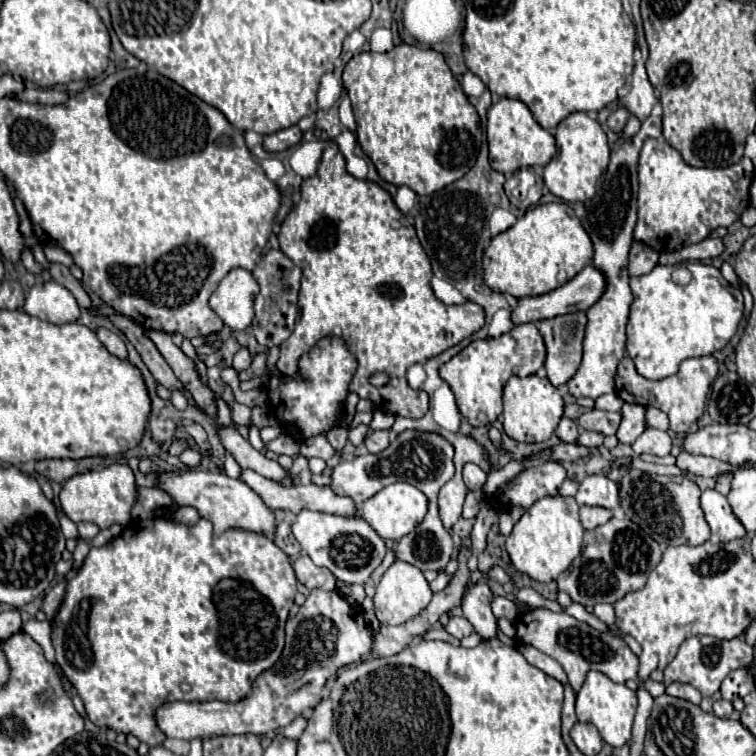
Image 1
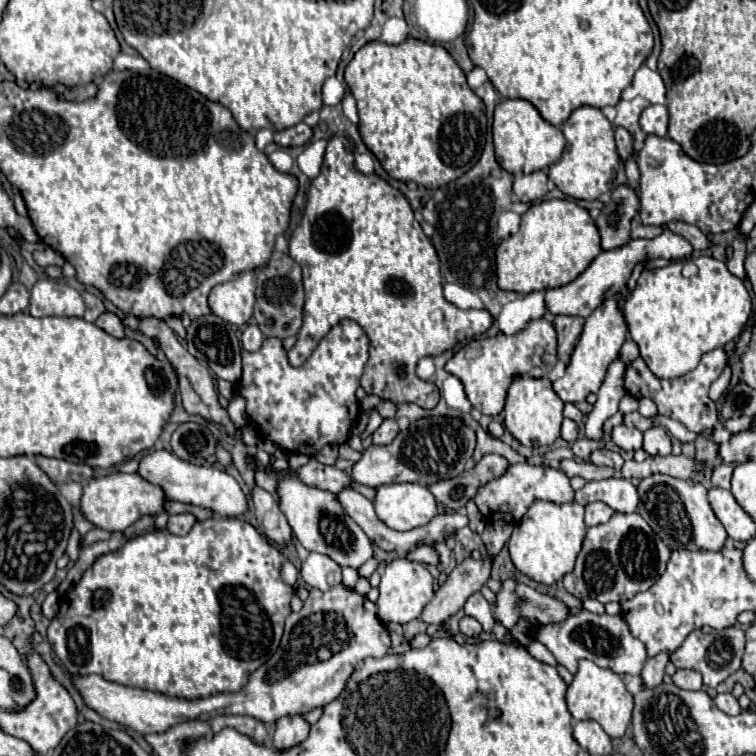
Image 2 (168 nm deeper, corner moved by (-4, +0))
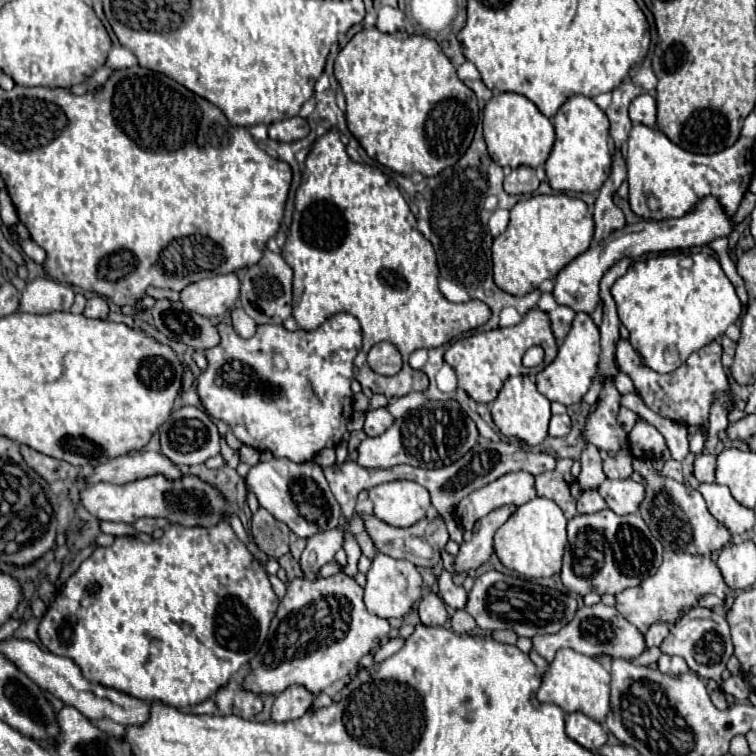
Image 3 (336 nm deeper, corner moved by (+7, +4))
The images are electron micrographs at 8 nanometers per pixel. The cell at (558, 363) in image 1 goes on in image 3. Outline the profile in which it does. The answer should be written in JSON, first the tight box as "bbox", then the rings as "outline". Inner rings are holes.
{"bbox":[549,305,575,343],"outline":[[[559,305],[557,309],[553,309],[553,311],[549,313],[549,317],[551,317],[553,333],[555,333],[557,341],[561,343],[561,341],[565,339],[565,335],[569,333],[569,329],[571,329],[571,323],[573,323],[573,317],[575,317],[575,311],[569,309],[569,307],[565,307],[565,305]]]}

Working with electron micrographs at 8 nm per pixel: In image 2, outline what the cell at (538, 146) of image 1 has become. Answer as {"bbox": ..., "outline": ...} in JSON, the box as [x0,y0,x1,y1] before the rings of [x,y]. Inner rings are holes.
{"bbox":[494,99,564,173],"outline":[[[504,99],[494,109],[494,149],[496,161],[502,169],[510,173],[532,173],[540,169],[548,169],[556,163],[564,151],[564,135],[560,129],[550,125],[540,117],[536,107],[524,99]]]}

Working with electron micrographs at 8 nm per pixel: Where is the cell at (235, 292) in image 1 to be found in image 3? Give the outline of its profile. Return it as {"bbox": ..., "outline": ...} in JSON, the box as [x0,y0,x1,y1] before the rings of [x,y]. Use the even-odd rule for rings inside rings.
{"bbox":[179,273,239,317],"outline":[[[235,273],[201,279],[179,293],[181,301],[203,317],[219,317],[235,307],[239,299],[239,279]]]}

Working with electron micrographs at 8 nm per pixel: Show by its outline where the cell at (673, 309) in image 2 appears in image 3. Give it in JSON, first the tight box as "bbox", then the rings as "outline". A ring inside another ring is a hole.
{"bbox":[611,252,743,373],"outline":[[[701,252],[695,254],[661,253],[643,257],[643,259],[635,259],[629,265],[627,273],[613,283],[611,295],[617,303],[617,313],[619,313],[621,323],[631,333],[629,341],[631,341],[633,349],[643,357],[643,363],[657,373],[671,373],[693,351],[697,351],[697,349],[709,345],[711,341],[715,341],[717,337],[721,337],[725,333],[725,329],[741,317],[741,309],[743,309],[741,301],[735,293],[735,287],[723,273],[719,261],[711,255]],[[685,255],[689,255],[693,261],[693,265],[689,269],[679,265],[679,261]]]}

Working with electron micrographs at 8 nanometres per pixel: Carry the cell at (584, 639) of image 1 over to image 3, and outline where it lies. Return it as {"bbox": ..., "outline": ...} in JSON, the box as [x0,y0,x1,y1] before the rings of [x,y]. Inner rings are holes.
{"bbox":[531,603,645,661],"outline":[[[597,603],[593,607],[587,607],[587,605],[579,607],[575,619],[569,625],[565,625],[565,629],[561,629],[555,635],[537,635],[531,641],[533,641],[533,649],[547,661],[551,661],[557,649],[561,647],[571,647],[577,653],[583,653],[589,657],[607,653],[611,657],[623,657],[623,659],[637,657],[645,651],[643,633],[635,625],[631,625],[625,617],[621,617],[621,613],[615,607],[607,607],[603,603]]]}

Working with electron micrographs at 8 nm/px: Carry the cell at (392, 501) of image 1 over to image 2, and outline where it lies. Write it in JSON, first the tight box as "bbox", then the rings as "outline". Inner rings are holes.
{"bbox":[374,483,436,531],"outline":[[[418,483],[382,485],[374,499],[376,515],[394,531],[424,527],[436,517],[436,499],[428,487]]]}

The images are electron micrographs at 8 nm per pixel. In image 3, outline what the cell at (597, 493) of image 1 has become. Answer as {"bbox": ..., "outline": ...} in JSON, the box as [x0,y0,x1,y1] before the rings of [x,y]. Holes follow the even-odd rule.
{"bbox":[599,479,645,515],"outline":[[[607,479],[601,485],[599,493],[617,515],[637,513],[641,501],[645,499],[643,483],[637,483],[633,479],[621,479],[621,481]]]}

